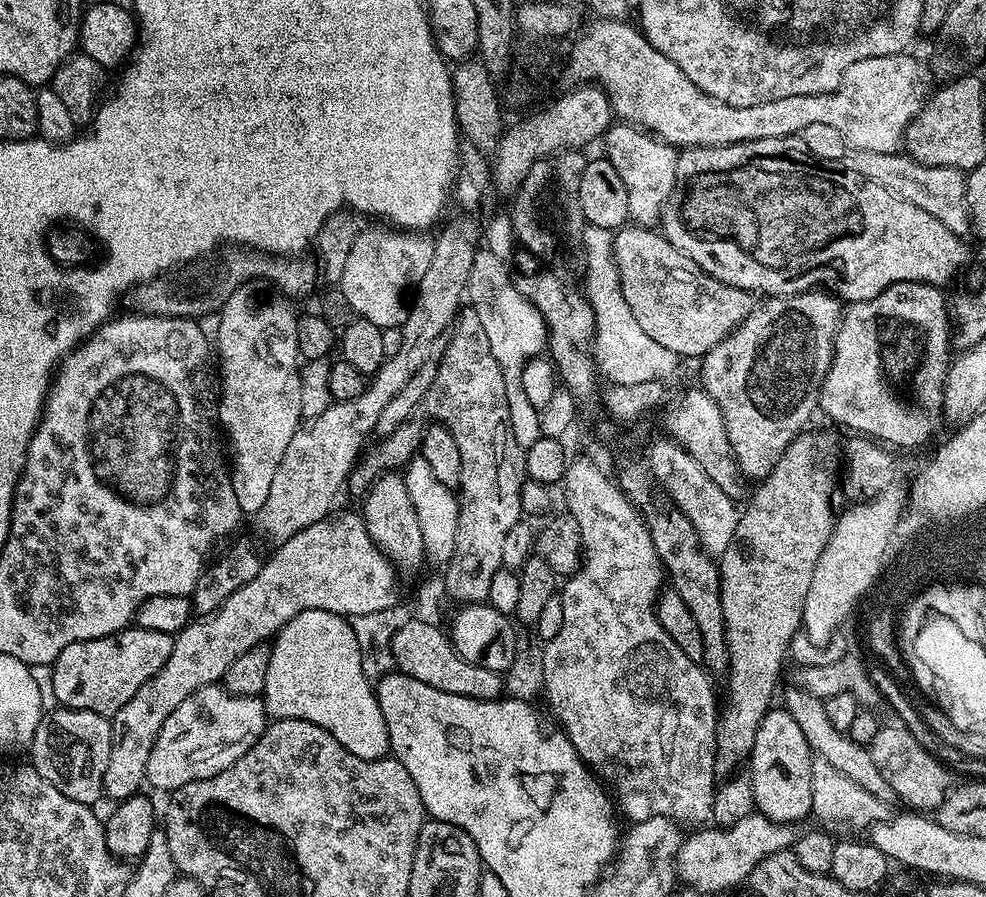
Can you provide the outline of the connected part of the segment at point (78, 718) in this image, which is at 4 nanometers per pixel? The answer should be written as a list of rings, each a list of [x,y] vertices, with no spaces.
[[[57,707],[40,719],[30,747],[30,763],[46,782],[50,782],[50,786],[58,786],[66,798],[92,806],[96,799],[104,796],[111,749],[112,721],[109,717],[90,710]]]

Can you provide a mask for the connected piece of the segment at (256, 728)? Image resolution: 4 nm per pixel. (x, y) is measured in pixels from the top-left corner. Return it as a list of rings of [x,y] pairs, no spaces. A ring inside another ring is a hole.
[[[221,685],[203,687],[166,718],[150,752],[145,781],[150,788],[166,789],[171,792],[190,782],[213,777],[228,766],[232,766],[261,737],[268,725],[263,701],[255,696],[238,696],[225,691]]]

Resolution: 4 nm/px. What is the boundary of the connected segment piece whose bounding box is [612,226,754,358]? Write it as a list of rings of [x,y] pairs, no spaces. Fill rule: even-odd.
[[[625,226],[619,229],[612,241],[612,253],[620,275],[622,296],[626,298],[638,326],[642,326],[648,337],[666,346],[666,350],[670,350],[678,358],[703,358],[707,352],[714,350],[714,346],[718,346],[718,342],[731,336],[752,313],[753,293],[730,286],[713,276],[707,276],[698,266],[698,262],[686,258],[686,254],[679,252],[664,235],[651,227]]]

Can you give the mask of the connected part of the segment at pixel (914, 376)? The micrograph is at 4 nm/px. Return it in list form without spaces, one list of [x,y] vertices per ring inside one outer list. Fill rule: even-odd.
[[[895,284],[890,286],[878,298],[849,303],[843,309],[840,318],[840,329],[836,332],[836,353],[832,356],[832,365],[822,382],[820,391],[820,402],[818,405],[821,413],[825,412],[836,424],[849,428],[852,434],[859,434],[864,438],[871,438],[885,445],[893,444],[896,448],[920,448],[940,428],[942,413],[944,411],[944,387],[948,377],[948,366],[950,363],[950,317],[948,314],[948,300],[941,289],[931,287],[927,284]]]

